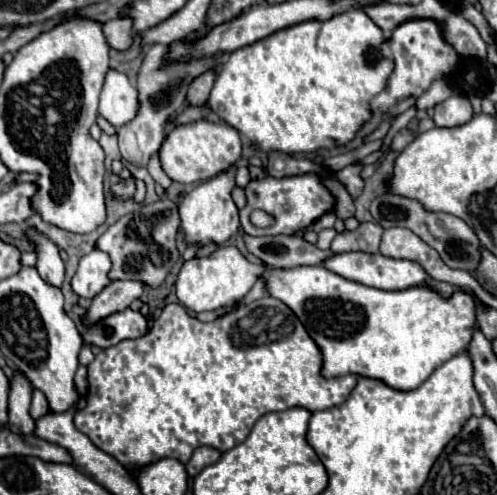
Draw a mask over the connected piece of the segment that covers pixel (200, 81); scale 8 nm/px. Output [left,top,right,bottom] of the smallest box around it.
[187,74,215,106]

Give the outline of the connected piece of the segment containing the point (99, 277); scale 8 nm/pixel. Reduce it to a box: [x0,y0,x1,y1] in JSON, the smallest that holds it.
[71,250,111,298]

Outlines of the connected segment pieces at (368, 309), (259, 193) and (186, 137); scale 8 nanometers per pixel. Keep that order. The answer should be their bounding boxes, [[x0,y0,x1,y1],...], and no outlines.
[[261,266,479,390],[239,174,335,236],[159,120,241,184]]

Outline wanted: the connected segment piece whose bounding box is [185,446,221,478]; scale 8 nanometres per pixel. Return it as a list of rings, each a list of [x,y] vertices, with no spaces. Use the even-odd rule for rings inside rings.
[[[201,446],[201,448],[197,448],[195,452],[193,452],[193,456],[191,456],[191,460],[187,462],[187,474],[191,476],[191,478],[195,478],[205,466],[209,466],[209,464],[215,464],[217,460],[219,460],[219,456],[221,456],[221,452],[219,450],[215,450],[215,448],[207,448],[207,446]]]

